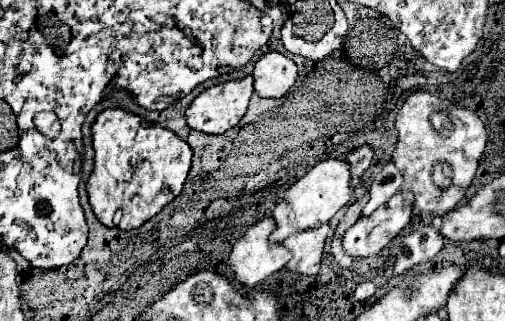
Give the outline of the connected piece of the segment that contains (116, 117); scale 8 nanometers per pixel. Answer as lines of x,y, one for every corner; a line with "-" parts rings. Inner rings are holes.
121,107
103,109
97,115
91,131
95,169
89,177
87,193
93,213
103,225
113,227
113,215
117,209
121,209
121,229
135,229
157,215
181,193
191,167
193,151
189,143
177,137
173,131

